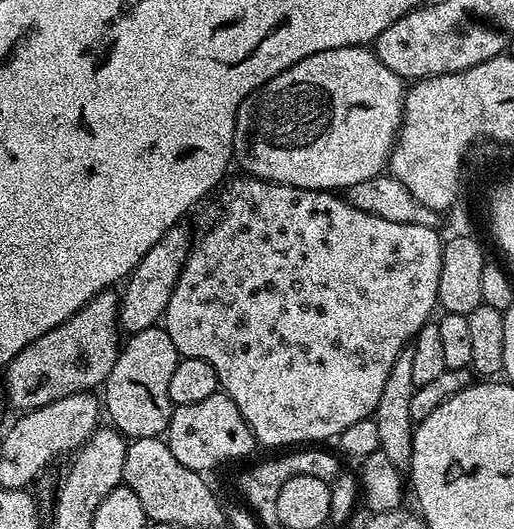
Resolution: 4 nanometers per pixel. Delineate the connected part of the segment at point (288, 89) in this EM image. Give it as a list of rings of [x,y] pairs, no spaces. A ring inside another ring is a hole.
[[[346,46],[336,50],[317,52],[313,56],[305,56],[297,64],[285,68],[273,80],[261,84],[237,108],[237,120],[235,121],[235,139],[233,140],[233,158],[244,175],[253,178],[263,178],[266,182],[278,182],[280,186],[296,186],[306,190],[329,190],[332,192],[345,192],[353,184],[361,184],[361,180],[375,178],[388,169],[391,157],[391,147],[394,146],[399,136],[399,128],[403,124],[403,100],[405,97],[404,79],[398,78],[375,55],[374,49],[367,46]]]

